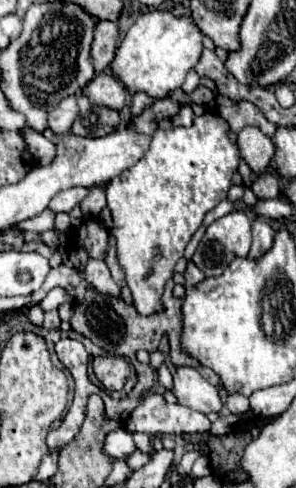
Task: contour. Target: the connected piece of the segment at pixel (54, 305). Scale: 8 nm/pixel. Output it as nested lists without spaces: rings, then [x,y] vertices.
[[[54,287],[40,303],[36,303],[34,307],[40,307],[44,313],[46,311],[54,311],[58,309],[62,303],[70,303],[70,295],[62,289],[62,287]]]

